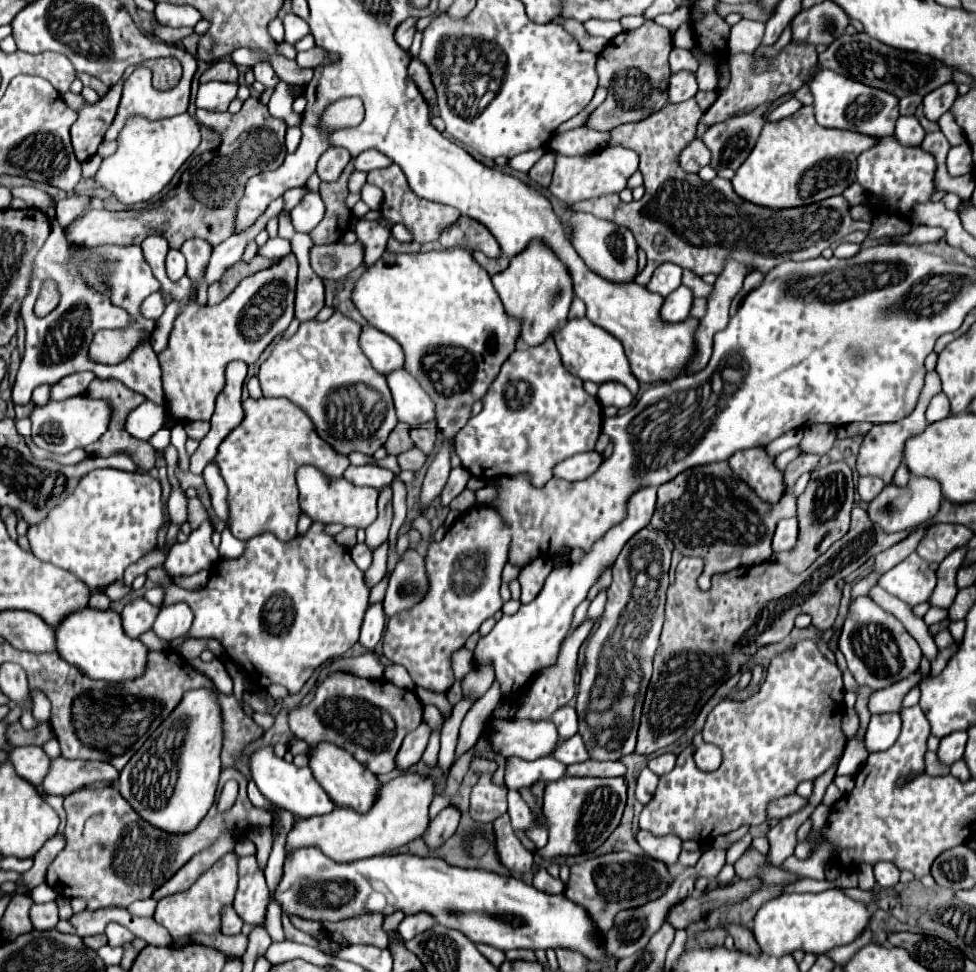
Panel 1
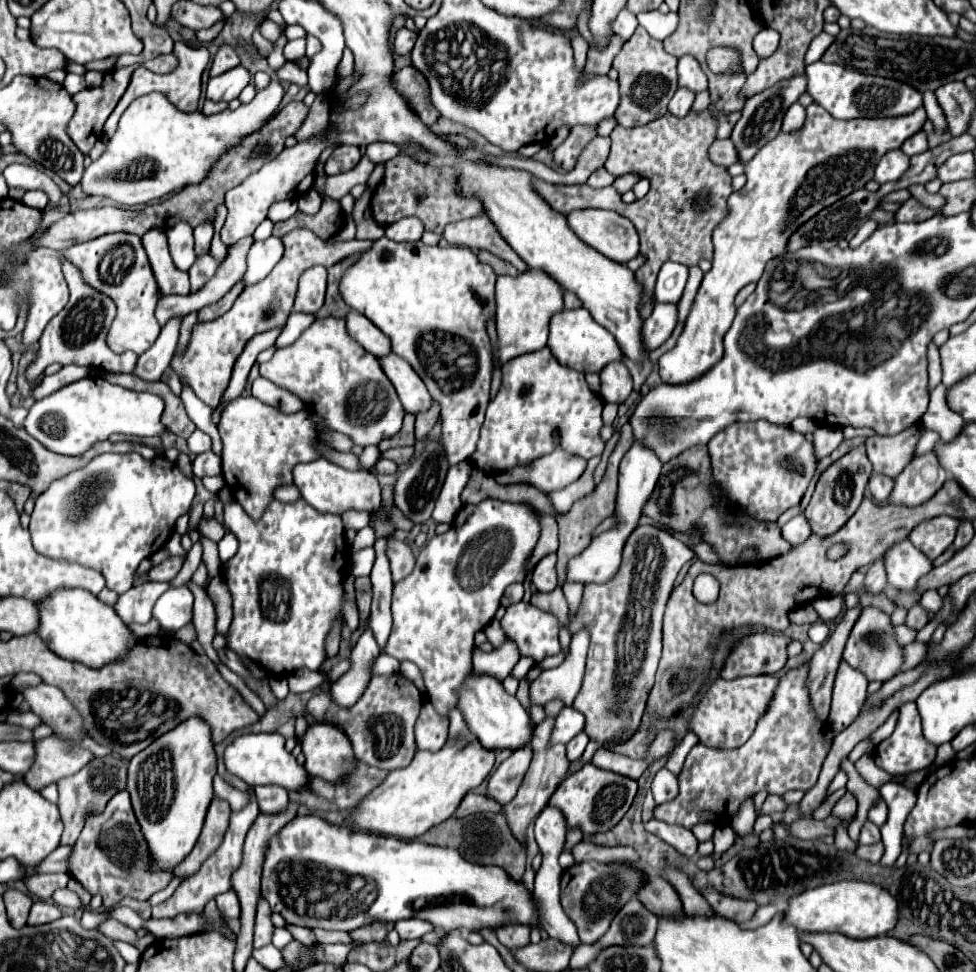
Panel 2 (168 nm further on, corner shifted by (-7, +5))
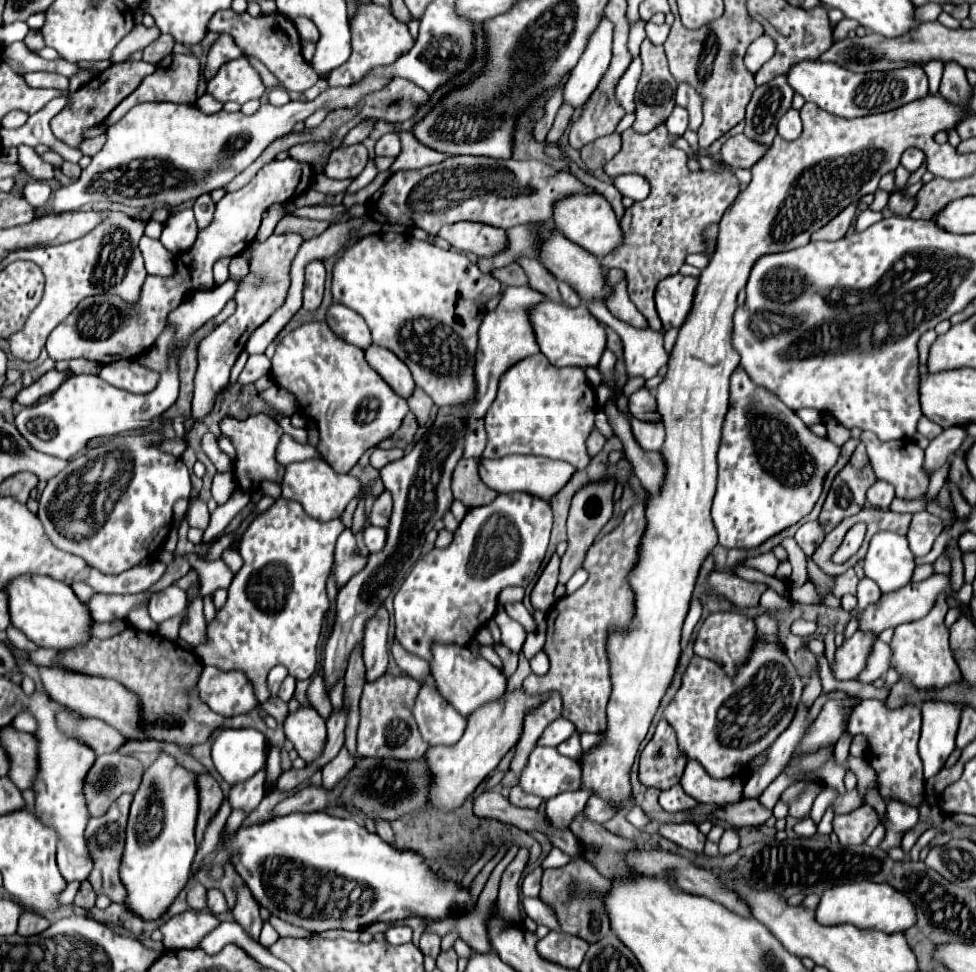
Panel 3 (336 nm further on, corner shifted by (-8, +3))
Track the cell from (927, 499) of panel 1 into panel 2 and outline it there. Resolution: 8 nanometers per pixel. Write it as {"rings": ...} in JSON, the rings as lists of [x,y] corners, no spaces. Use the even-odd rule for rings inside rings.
{"rings":[[[927,452],[909,462],[909,466],[895,478],[889,494],[889,504],[915,508],[933,498],[947,480],[947,472],[939,466],[933,452]]]}

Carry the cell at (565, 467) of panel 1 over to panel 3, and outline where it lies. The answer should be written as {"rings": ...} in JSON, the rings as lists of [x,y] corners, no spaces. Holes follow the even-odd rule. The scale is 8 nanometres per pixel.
{"rings":[[[504,456],[502,460],[480,460],[478,466],[480,478],[482,482],[500,492],[500,494],[510,494],[510,492],[528,492],[532,496],[550,500],[556,492],[562,490],[562,486],[572,478],[572,474],[576,472],[570,464],[558,462],[558,460],[550,460],[550,458],[538,458],[538,456]]]}

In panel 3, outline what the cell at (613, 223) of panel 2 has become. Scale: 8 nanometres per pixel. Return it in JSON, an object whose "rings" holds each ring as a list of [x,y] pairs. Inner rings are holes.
{"rings":[[[598,192],[564,196],[562,202],[554,204],[554,222],[558,224],[558,230],[570,242],[582,246],[584,250],[588,250],[596,258],[606,256],[618,244],[622,244],[622,230],[620,230],[620,224],[616,220],[616,216],[614,216],[614,210],[612,210],[610,202],[602,194],[598,194]]]}

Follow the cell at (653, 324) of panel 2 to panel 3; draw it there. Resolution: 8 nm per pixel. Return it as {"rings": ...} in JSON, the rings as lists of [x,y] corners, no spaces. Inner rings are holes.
{"rings":[[[594,300],[588,302],[586,308],[590,310],[590,314],[608,324],[620,338],[624,344],[624,364],[626,364],[626,376],[628,378],[652,378],[658,374],[658,370],[668,362],[668,354],[662,346],[662,334],[654,332],[652,328],[646,330],[636,330],[630,324],[620,322],[618,318],[614,318],[608,308],[604,306],[604,302]]]}

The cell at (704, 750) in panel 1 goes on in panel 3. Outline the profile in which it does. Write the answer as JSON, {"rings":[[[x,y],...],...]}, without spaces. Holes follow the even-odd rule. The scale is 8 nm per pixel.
{"rings":[[[690,760],[686,764],[680,786],[686,790],[686,794],[696,798],[698,802],[726,806],[726,804],[742,798],[744,780],[738,780],[738,776],[728,778],[728,780],[714,780],[704,772],[704,768],[700,764]]]}

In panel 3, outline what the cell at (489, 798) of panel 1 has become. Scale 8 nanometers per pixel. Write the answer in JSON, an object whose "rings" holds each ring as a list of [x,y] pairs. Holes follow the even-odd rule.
{"rings":[[[536,746],[530,754],[528,766],[522,772],[518,786],[544,800],[568,790],[580,790],[582,768],[576,760],[558,754],[556,748]]]}

